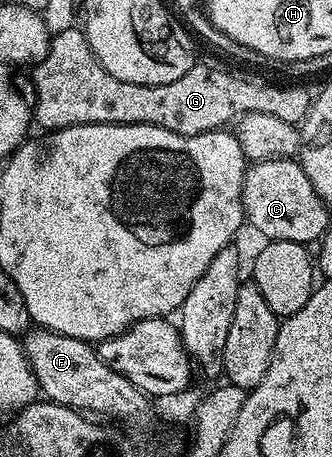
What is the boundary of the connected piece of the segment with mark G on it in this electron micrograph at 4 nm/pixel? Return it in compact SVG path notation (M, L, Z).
M78 26L66 28L63 32L55 31L50 38L48 54L40 64L33 65L32 72L32 116L37 123L39 120L46 130L57 130L77 124L151 124L164 130L172 130L181 136L195 136L221 129L225 120L234 122L250 112L276 114L276 118L284 118L284 122L298 126L310 113L312 103L311 93L306 93L302 88L281 88L280 85L269 84L266 80L249 80L248 77L237 76L226 68L213 68L212 65L202 62L195 63L194 67L188 70L188 74L184 74L184 78L176 78L176 82L160 86L120 82L120 78L112 78L108 70L98 65L98 60L86 41L86 33Z

